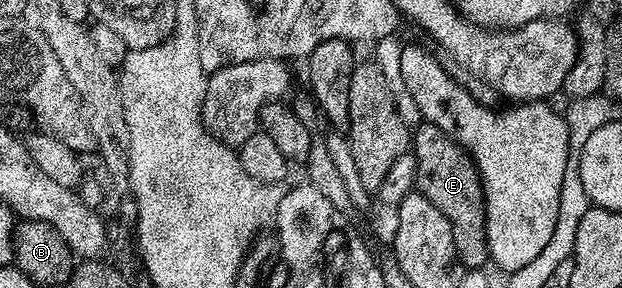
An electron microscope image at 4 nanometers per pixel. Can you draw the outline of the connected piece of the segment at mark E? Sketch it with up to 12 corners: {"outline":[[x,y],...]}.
{"outline":[[415,130],[416,189],[446,215],[468,271],[490,261],[480,172],[455,139]]}

